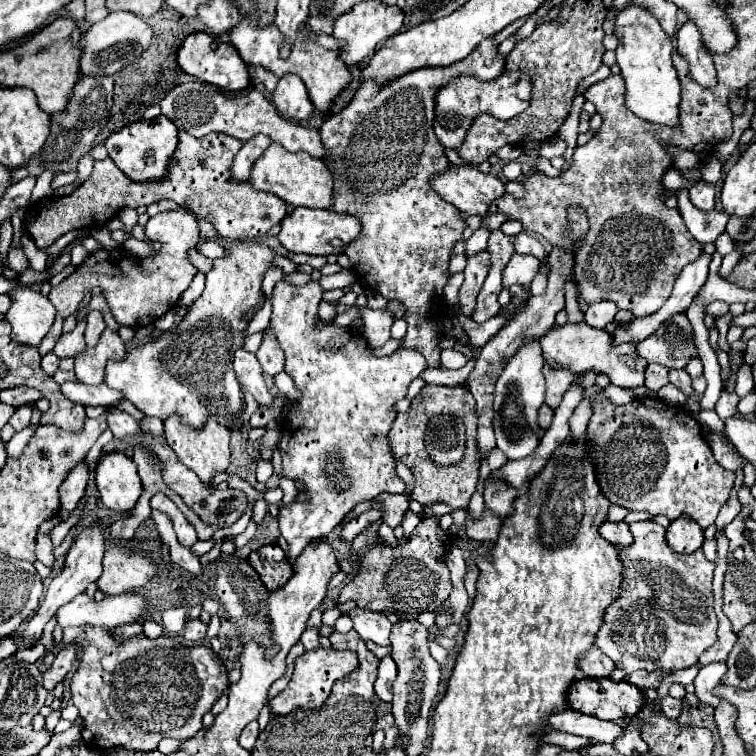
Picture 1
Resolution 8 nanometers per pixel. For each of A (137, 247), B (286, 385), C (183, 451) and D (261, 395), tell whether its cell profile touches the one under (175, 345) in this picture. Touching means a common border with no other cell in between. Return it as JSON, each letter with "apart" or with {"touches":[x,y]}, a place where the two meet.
{"A":"apart","B":"apart","C":{"touches":[201,426]},"D":{"touches":[233,368]}}

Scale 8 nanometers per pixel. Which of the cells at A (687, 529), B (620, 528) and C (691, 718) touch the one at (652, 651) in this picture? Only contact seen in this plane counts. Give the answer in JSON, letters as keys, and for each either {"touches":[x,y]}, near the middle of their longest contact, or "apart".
{"A":{"touches":[673,549]},"B":{"touches":[632,538]},"C":"apart"}

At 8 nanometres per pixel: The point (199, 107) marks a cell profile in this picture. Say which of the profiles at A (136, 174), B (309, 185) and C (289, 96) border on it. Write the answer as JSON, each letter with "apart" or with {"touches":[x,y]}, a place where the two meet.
{"A":{"touches":[171,121]},"B":{"touches":[296,151]},"C":{"touches":[282,115]}}

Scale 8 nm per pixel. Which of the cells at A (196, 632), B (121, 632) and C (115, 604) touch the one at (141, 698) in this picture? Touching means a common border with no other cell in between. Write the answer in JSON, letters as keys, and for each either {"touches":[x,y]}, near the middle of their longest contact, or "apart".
{"A":{"touches":[190,642]},"B":{"touches":[125,640]},"C":{"touches":[89,625]}}

